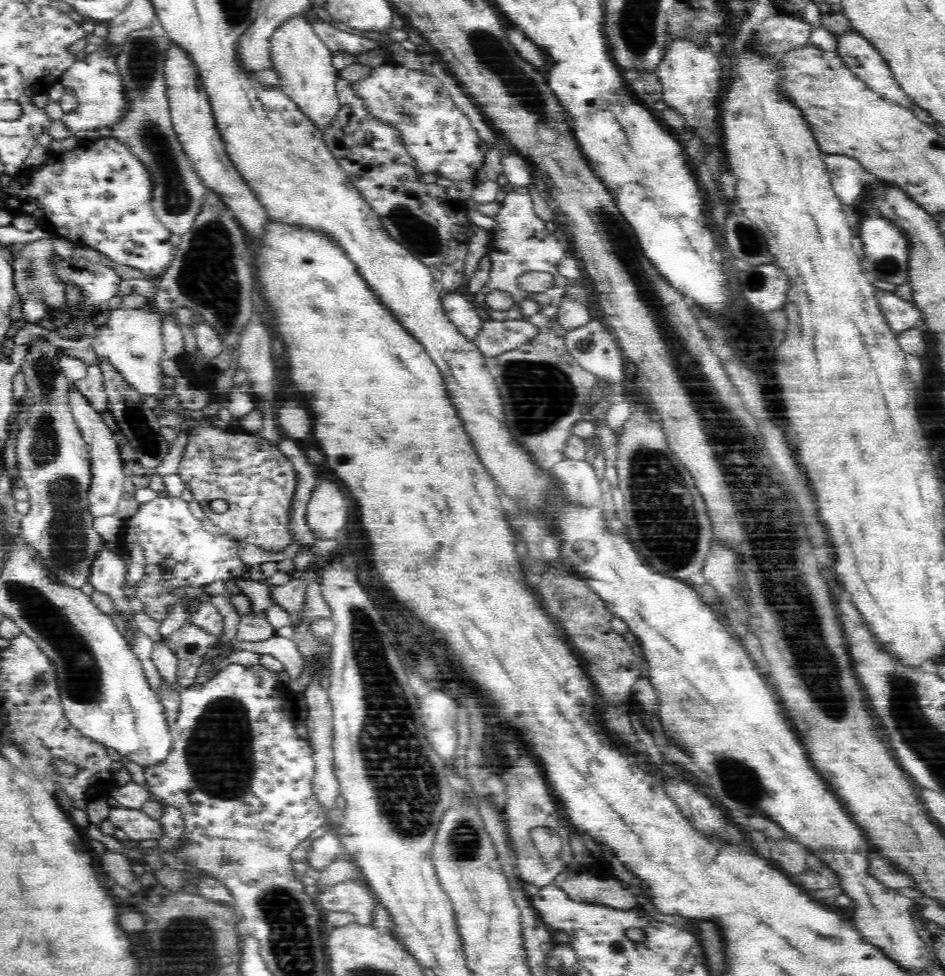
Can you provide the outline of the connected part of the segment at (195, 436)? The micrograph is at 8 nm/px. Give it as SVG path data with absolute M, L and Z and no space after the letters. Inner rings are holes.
M165 409L170 411L161 412L158 415L158 423L160 426L168 426L175 430L188 431L188 444L184 448L184 454L181 458L179 464L179 475L180 478L186 483L187 488L193 493L193 498L196 499L203 508L205 513L207 524L210 527L213 527L220 532L228 533L236 541L244 541L245 543L251 543L252 545L257 545L261 549L269 550L273 553L276 553L279 550L284 549L288 544L293 543L292 536L290 535L287 522L288 522L288 510L290 510L290 502L292 502L292 494L294 494L294 488L296 488L296 473L292 468L292 463L288 461L285 454L282 454L282 451L273 445L267 439L258 437L258 435L248 434L243 431L229 431L220 425L212 425L207 421L201 422L191 422L189 420L184 420L182 416L178 416L178 412L175 409ZM214 500L224 500L228 504L228 509L226 512L213 512L209 504L212 504Z

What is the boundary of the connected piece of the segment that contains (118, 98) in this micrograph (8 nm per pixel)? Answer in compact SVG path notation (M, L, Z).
M95 52L88 55L82 61L75 61L73 66L65 70L60 83L64 88L73 89L73 93L79 102L79 105L65 114L62 121L77 133L84 130L98 130L101 127L114 125L122 116L126 101L123 96L123 85L115 66L115 62L107 58L105 54Z

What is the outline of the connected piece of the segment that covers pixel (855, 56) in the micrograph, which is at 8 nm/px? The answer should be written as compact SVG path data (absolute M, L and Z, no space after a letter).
M847 25L846 28L842 28L840 32L834 33L836 36L836 42L838 42L838 49L836 54L843 64L852 72L866 87L871 91L877 92L883 99L886 99L889 103L896 103L900 108L912 108L912 100L898 82L894 79L894 74L890 69L890 66L882 54L872 45L872 42L868 40L862 33L858 32L851 25Z

